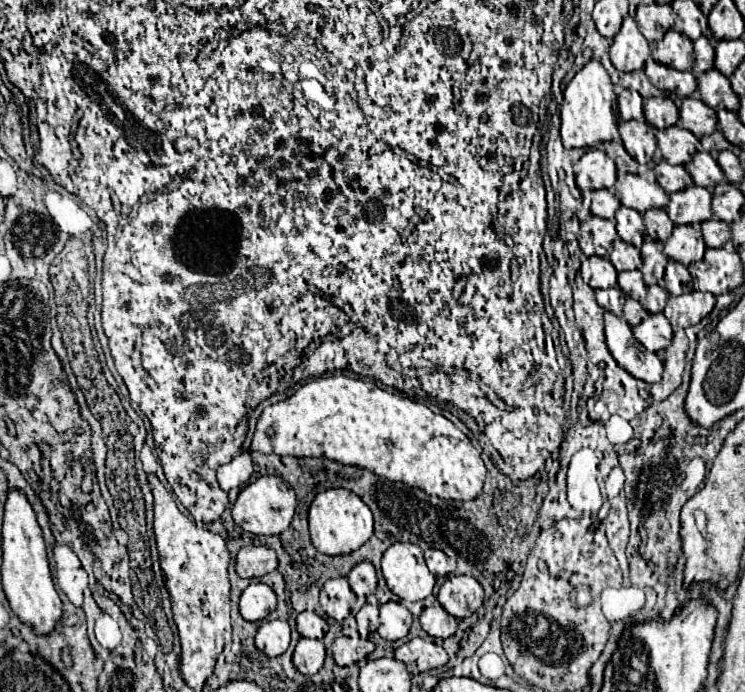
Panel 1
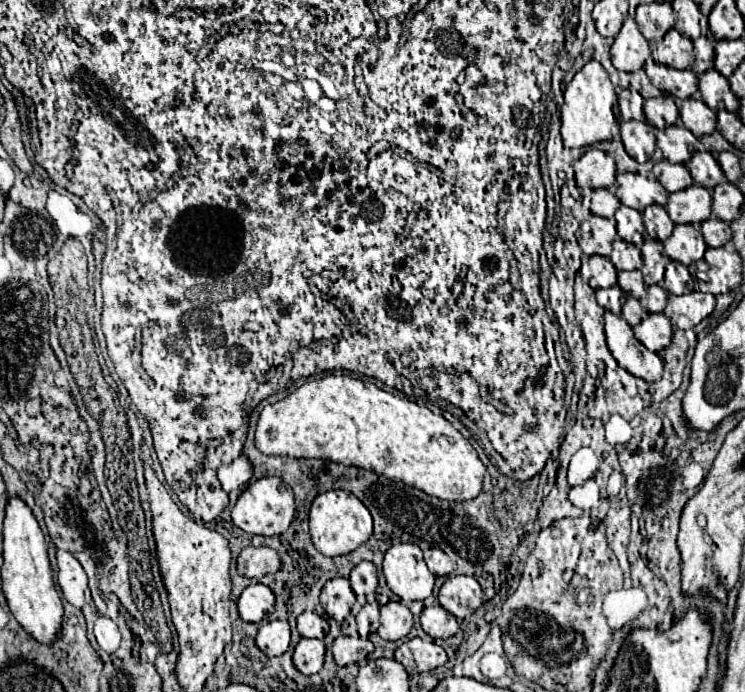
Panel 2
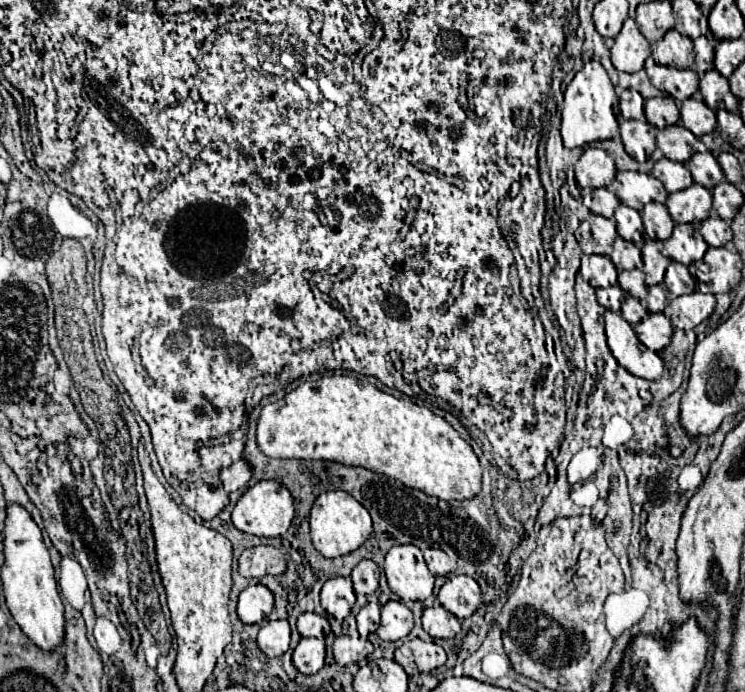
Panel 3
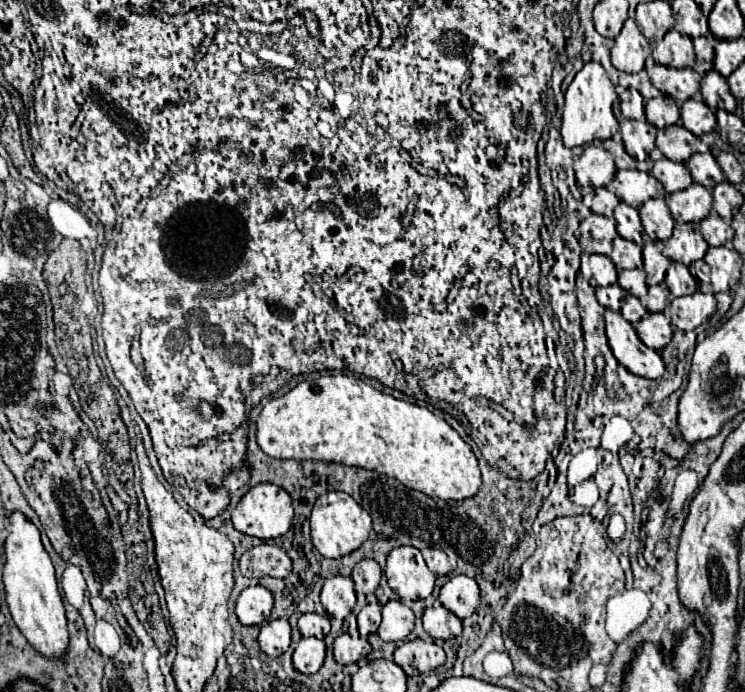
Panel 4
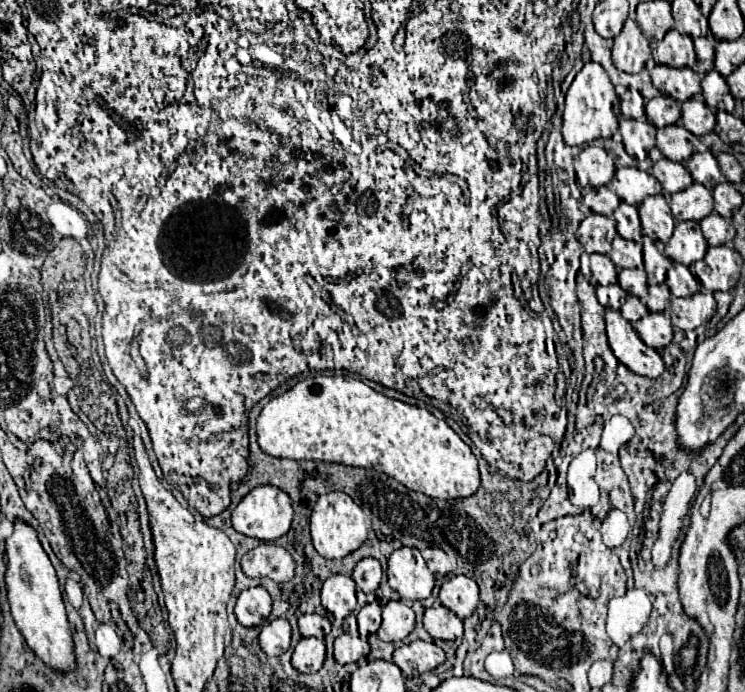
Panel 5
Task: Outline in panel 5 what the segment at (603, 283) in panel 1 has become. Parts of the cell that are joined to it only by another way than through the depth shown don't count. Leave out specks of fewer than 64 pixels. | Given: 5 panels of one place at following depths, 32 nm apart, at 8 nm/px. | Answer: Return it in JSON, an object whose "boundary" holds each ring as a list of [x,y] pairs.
{"boundary":[[[589,254],[590,255],[590,282],[592,286],[606,286],[616,282],[616,266],[606,254]]]}

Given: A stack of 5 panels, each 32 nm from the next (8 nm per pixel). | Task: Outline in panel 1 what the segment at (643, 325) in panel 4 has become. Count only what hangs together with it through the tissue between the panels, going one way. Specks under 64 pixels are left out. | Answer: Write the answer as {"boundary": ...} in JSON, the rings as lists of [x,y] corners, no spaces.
{"boundary":[[[650,314],[640,322],[640,326],[634,326],[634,338],[648,350],[658,352],[666,350],[672,344],[672,327],[664,318],[664,314]]]}

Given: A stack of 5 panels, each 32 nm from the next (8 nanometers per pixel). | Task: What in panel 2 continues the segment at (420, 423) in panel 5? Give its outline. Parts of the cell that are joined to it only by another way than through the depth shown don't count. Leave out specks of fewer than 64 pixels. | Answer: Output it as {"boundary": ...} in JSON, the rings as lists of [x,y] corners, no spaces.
{"boundary":[[[328,374],[324,378],[306,382],[294,394],[266,406],[258,418],[254,446],[272,456],[322,458],[340,462],[344,466],[366,468],[390,480],[404,482],[406,486],[420,488],[428,496],[458,502],[476,498],[482,490],[482,480],[486,474],[486,466],[478,458],[474,446],[444,416],[438,416],[426,406],[420,406],[408,398],[384,392],[370,380],[342,374]]]}

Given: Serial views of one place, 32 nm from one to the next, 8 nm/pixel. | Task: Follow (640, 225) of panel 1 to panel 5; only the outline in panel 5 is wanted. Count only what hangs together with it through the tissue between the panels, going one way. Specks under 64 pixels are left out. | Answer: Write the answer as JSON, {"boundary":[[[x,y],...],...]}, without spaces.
{"boundary":[[[621,201],[620,206],[614,210],[613,216],[617,222],[616,228],[620,236],[624,236],[626,240],[642,242],[643,232],[637,207]]]}

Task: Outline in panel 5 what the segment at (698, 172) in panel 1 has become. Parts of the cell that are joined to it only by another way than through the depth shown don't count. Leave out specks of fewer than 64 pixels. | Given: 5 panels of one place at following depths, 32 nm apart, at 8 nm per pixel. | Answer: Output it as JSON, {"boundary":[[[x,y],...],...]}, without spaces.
{"boundary":[[[712,152],[692,154],[690,160],[686,162],[686,168],[690,170],[694,182],[708,186],[708,190],[714,190],[716,184],[724,182],[724,174],[722,174],[722,170],[716,162],[716,156]]]}

